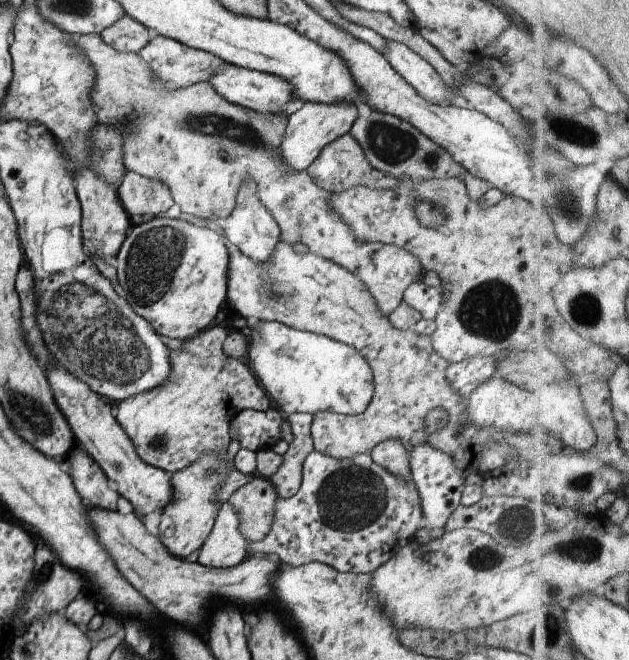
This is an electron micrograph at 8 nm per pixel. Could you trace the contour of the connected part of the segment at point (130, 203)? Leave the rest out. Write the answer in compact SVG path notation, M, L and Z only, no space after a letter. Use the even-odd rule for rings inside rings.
M126 171L116 189L130 218L157 215L175 203L165 182L139 175L134 171Z

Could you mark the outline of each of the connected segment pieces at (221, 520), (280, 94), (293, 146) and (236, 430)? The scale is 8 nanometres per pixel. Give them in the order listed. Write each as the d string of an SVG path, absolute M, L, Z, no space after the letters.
M222 503L212 532L201 546L197 562L205 567L232 568L248 555L249 541L240 532L241 520L233 506Z
M227 64L221 71L217 71L208 82L229 103L242 105L262 113L285 112L286 108L295 100L289 82L285 81L282 77L277 77L275 74L266 74L262 71L245 69L238 65Z
M338 101L330 104L307 102L303 108L287 118L288 124L281 142L281 157L285 160L285 165L292 170L306 170L326 145L350 132L357 116L356 102Z
M276 406L265 411L254 409L241 410L229 426L231 438L237 438L242 447L271 447L273 442L281 439L280 428L288 416Z

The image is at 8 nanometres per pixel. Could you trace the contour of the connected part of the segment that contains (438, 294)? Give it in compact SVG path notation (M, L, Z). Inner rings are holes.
M412 283L403 294L403 301L416 309L422 318L435 320L442 309L442 292L424 283Z

